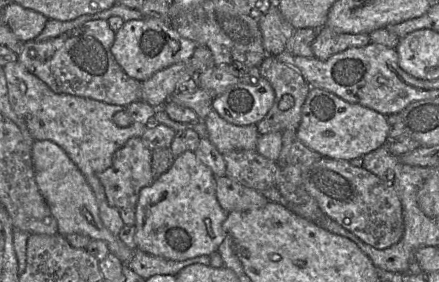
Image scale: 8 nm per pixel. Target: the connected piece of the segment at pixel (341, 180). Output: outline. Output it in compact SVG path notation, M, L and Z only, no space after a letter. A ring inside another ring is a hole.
M321 158L317 162L315 162L312 166L310 166L304 173L303 173L303 183L306 191L317 201L321 210L331 219L336 221L339 225L341 225L346 230L355 234L359 239L361 239L366 244L369 244L376 249L386 249L391 247L392 245L398 243L404 235L404 216L403 216L403 209L401 205L401 201L397 196L396 192L392 187L382 181L379 177L375 174L371 173L370 171L364 169L363 167L354 167L348 161L345 160L337 160L337 159L330 159L330 158Z

